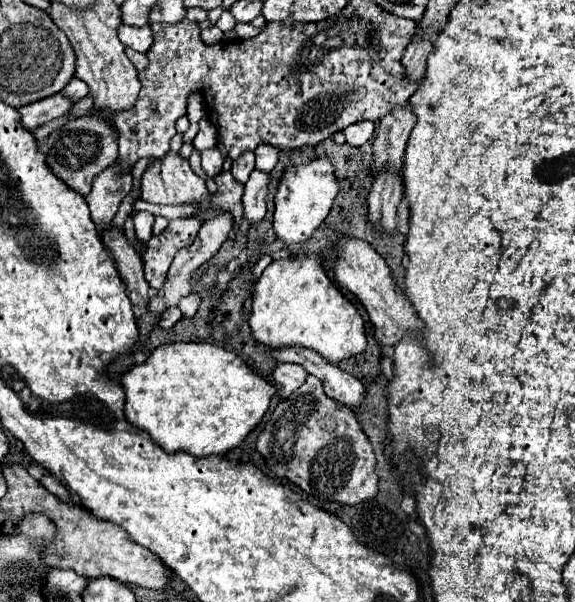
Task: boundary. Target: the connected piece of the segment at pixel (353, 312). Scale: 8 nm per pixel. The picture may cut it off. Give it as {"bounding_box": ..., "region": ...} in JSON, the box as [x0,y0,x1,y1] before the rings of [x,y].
{"bounding_box":[251,256,365,364],"region":[[[317,256],[273,260],[255,282],[251,302],[251,338],[269,350],[309,348],[331,364],[365,350],[365,326],[357,308],[329,280]]]}

